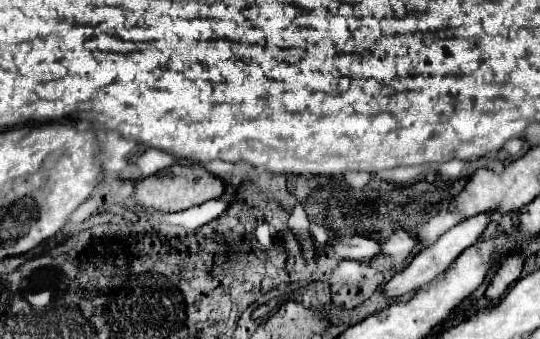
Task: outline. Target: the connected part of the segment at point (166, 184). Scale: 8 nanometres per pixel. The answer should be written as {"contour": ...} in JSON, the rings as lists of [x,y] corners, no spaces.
{"contour":[[[175,164],[155,176],[149,176],[145,180],[141,180],[137,184],[137,190],[133,194],[133,198],[151,208],[151,210],[161,210],[161,212],[181,212],[193,206],[201,206],[207,200],[213,198],[221,198],[221,194],[225,192],[225,184],[221,178],[217,178],[215,174],[207,172],[203,166],[183,166],[183,164]]]}

